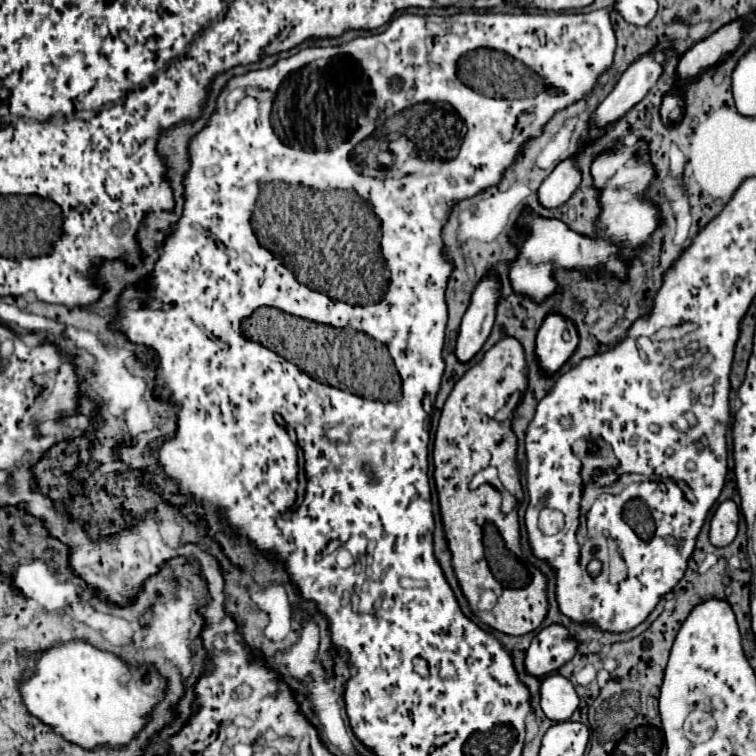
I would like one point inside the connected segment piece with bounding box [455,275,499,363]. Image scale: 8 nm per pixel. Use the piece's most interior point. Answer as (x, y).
(477, 322)

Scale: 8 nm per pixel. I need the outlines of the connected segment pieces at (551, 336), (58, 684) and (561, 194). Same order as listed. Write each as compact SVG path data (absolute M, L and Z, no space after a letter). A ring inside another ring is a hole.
M549 315L539 333L535 343L535 355L539 359L539 369L543 375L551 377L557 373L565 361L575 353L579 343L577 331L571 321L565 321L559 315Z
M67 643L51 649L39 659L37 673L29 681L21 683L21 695L29 711L43 723L51 725L67 741L77 743L85 749L93 749L97 745L123 745L131 741L131 737L145 725L145 715L161 699L161 693L163 679L153 669L129 669L119 657L111 653L99 653L87 643ZM127 671L133 673L133 683L123 687L119 685L119 677Z
M571 159L561 161L539 187L539 201L545 207L559 207L573 195L579 181L581 173L575 163Z

